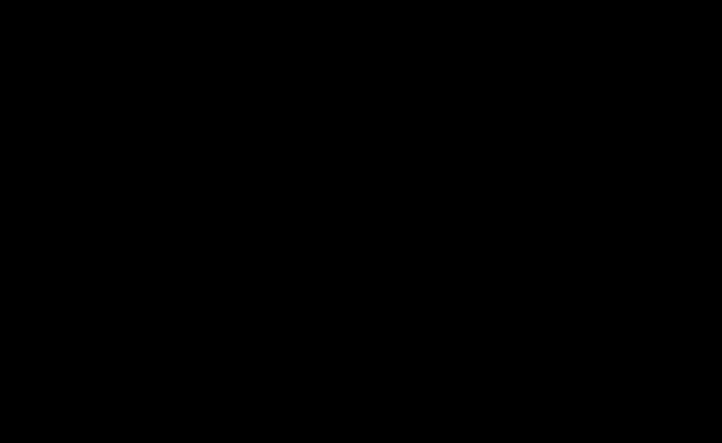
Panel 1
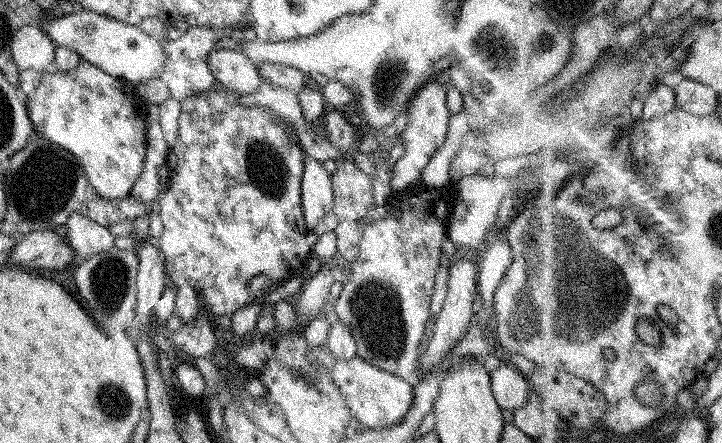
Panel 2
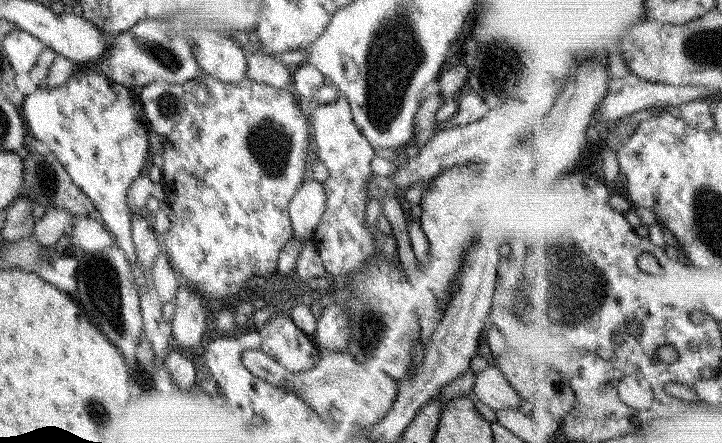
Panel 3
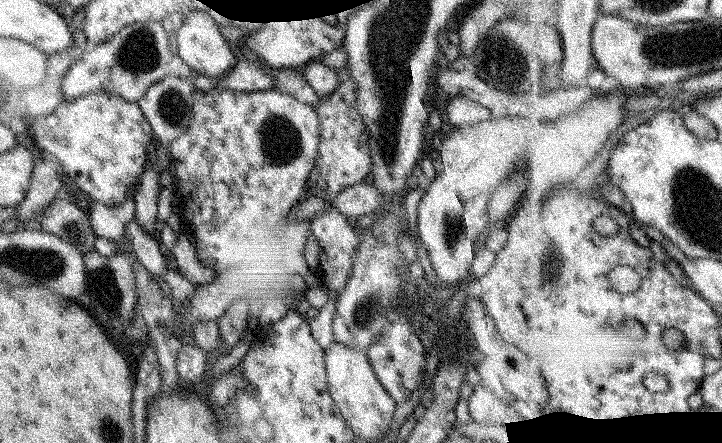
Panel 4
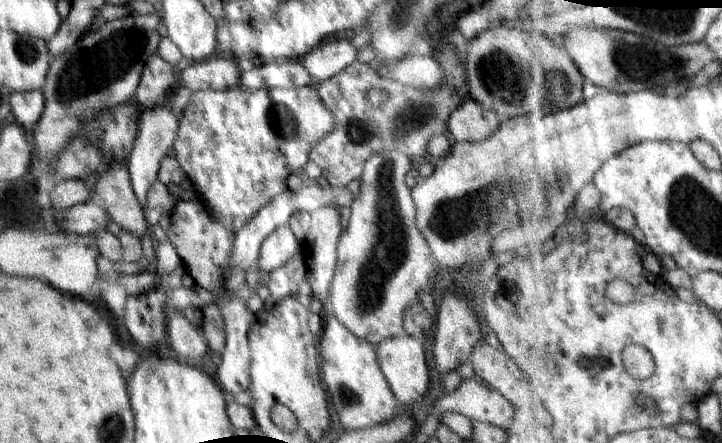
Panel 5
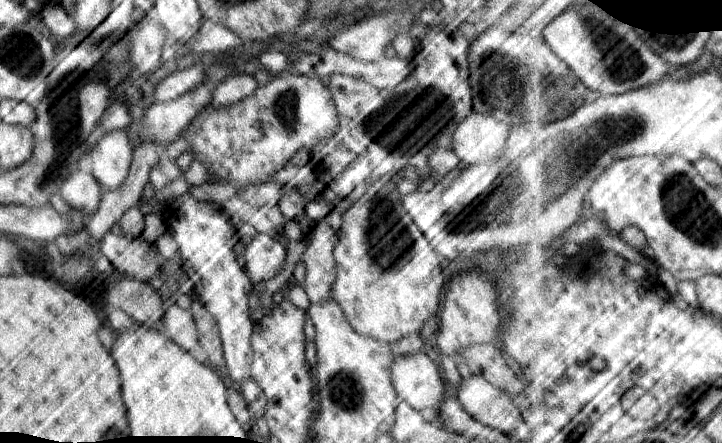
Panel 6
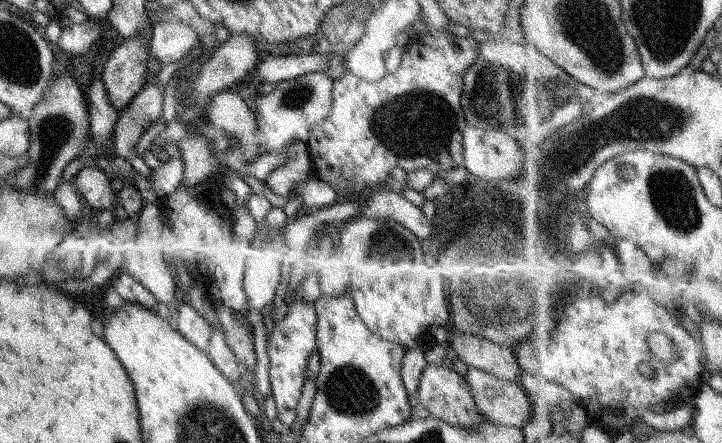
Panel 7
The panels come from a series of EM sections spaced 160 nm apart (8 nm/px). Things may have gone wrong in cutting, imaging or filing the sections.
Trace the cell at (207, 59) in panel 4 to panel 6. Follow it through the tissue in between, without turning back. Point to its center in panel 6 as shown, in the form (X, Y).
(176, 9)

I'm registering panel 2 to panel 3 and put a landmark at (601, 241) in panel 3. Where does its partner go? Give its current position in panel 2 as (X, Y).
(610, 246)

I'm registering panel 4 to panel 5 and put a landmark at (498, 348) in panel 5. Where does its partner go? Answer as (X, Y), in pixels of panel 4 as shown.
(496, 338)

